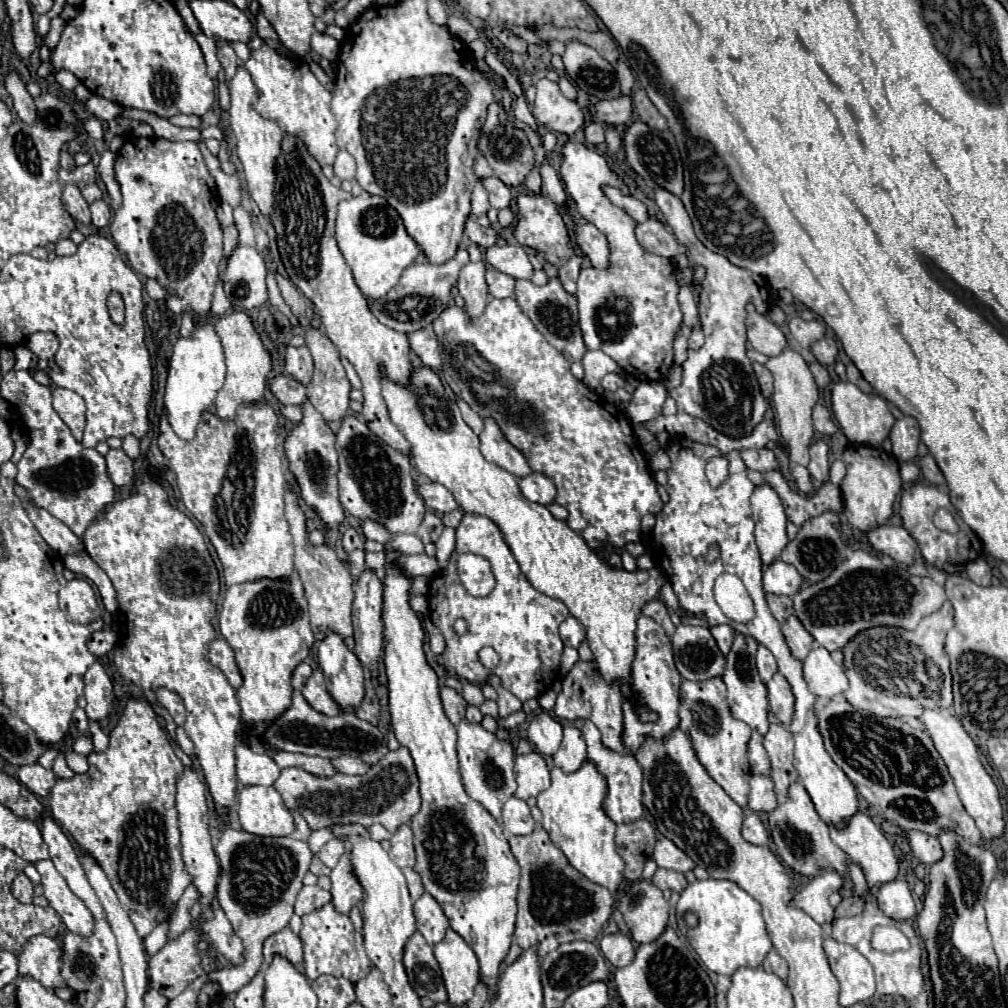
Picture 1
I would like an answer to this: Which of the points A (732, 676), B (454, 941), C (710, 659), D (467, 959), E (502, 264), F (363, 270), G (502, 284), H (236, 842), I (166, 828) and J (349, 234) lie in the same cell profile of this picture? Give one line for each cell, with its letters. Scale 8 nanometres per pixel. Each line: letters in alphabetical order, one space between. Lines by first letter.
A
B D
C
E
F J
G
H
I

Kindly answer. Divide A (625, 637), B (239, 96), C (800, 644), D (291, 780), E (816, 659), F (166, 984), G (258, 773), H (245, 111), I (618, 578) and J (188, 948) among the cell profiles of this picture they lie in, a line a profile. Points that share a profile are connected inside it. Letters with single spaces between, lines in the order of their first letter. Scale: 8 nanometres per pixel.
A I
B H
C
D
E
F J
G

